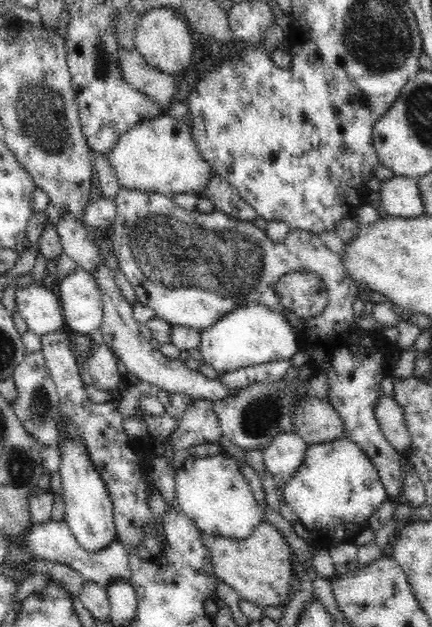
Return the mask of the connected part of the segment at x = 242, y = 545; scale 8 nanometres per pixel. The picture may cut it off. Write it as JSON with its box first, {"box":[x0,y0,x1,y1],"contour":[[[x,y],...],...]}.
{"box":[201,519,294,609],"contour":[[[266,519],[245,540],[231,540],[204,532],[201,533],[201,538],[214,566],[214,575],[234,589],[239,599],[251,601],[262,609],[268,606],[281,607],[294,597],[292,549],[284,540],[282,532]]]}

